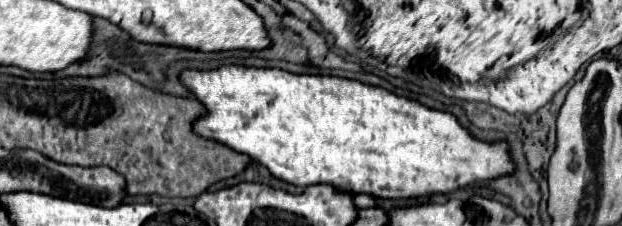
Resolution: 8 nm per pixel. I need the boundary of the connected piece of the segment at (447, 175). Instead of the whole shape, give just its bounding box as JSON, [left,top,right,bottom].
[181,64,513,198]

